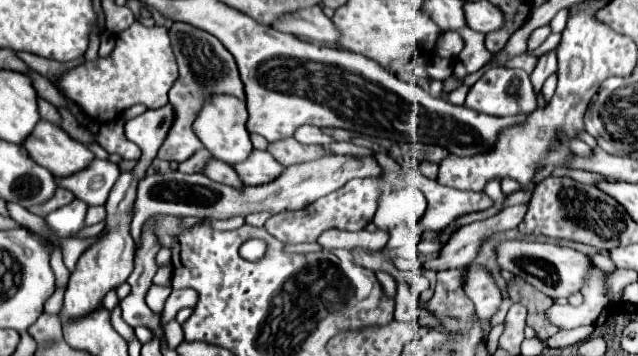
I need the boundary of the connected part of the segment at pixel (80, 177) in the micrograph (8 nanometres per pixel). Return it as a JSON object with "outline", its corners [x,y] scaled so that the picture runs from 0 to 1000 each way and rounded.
{"outline":[[[146,447],[146,458],[133,480],[105,503],[89,503],[89,520],[105,525],[121,559],[133,565],[136,576],[161,576],[187,492],[187,463],[174,452]]]}

